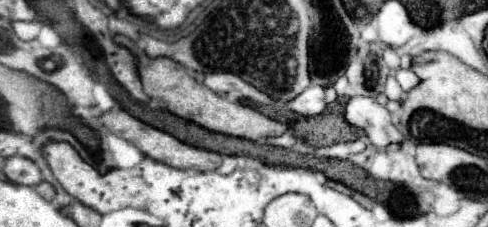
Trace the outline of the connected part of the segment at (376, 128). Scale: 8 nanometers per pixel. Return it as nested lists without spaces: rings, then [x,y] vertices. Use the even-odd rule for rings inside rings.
[[[353,96],[347,102],[345,118],[349,124],[361,128],[375,148],[387,148],[389,144],[401,144],[405,138],[393,126],[391,114],[375,98]]]

